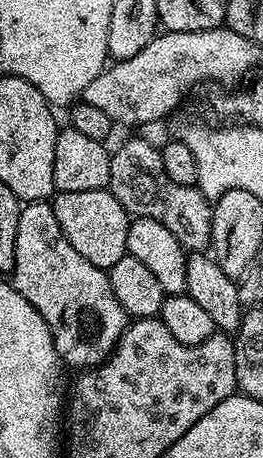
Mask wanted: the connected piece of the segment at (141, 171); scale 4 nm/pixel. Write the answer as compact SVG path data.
M128 138L111 151L107 189L132 218L153 218L178 236L185 251L204 252L212 245L212 202L196 186L174 184L162 168L159 149L144 138Z

